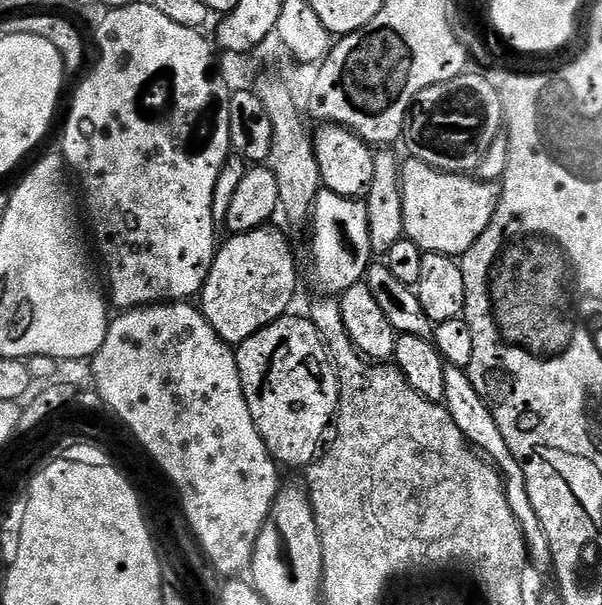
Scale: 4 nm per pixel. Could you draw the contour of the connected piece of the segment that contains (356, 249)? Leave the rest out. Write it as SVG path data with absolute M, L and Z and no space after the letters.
M322 190L314 202L310 213L310 229L312 228L312 256L316 261L312 264L312 272L316 275L316 284L324 294L339 294L350 286L361 283L365 279L368 267L373 263L374 255L370 244L367 206L363 199L354 196L343 196Z

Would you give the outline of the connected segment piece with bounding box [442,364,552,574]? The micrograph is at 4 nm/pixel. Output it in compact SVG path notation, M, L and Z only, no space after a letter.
M453 364L445 365L443 396L442 402L447 412L454 419L454 424L458 426L458 430L461 430L463 436L467 438L469 445L478 449L498 469L504 482L504 493L507 496L510 510L513 511L514 518L518 522L527 544L528 560L539 572L547 573L552 565L549 539L546 538L545 531L542 530L541 522L538 520L538 514L534 512L534 506L530 503L529 491L526 490L525 474L522 473L517 459L510 453L506 440L502 437L501 430L498 429L492 409L474 390L467 371L453 366Z

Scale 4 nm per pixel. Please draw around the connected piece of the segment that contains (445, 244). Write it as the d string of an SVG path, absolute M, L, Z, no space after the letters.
M411 158L400 169L404 236L413 240L423 253L433 252L453 258L463 257L478 242L482 230L490 226L500 201L500 184L478 180L475 175L439 172L426 162Z

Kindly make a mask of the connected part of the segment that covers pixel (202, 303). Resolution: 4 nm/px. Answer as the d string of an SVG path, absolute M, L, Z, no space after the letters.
M272 227L229 235L229 240L219 245L204 290L198 297L198 307L208 324L233 346L239 346L246 338L285 315L296 296L296 256L287 238Z

